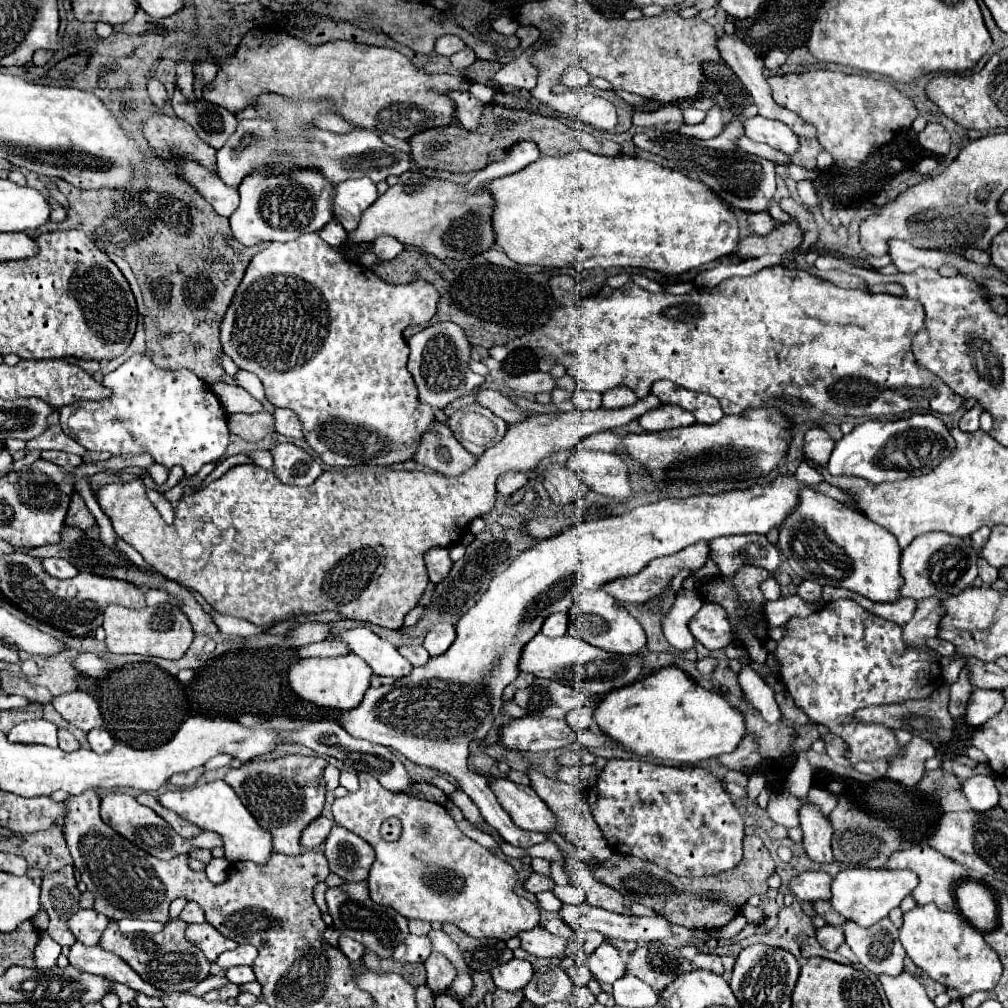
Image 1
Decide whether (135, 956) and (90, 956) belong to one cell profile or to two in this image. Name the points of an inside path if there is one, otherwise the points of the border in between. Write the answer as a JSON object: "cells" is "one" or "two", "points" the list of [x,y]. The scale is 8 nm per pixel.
{"cells":"two","points":[[99,944],[103,949],[118,955],[147,983],[156,987],[163,994]]}

